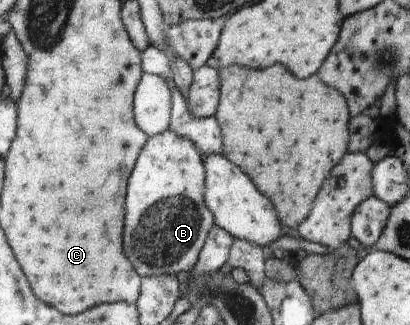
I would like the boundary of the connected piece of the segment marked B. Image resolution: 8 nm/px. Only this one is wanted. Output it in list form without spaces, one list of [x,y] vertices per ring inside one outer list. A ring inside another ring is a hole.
[[[167,130],[151,137],[140,155],[136,172],[132,174],[128,194],[128,256],[143,277],[179,275],[192,271],[202,254],[210,230],[215,226],[214,213],[206,203],[206,168],[195,142],[182,137],[175,130]]]

